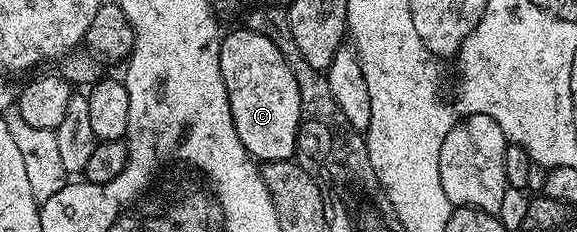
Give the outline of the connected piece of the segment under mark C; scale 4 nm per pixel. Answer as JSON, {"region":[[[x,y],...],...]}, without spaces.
{"region":[[[238,26],[234,32],[226,31],[221,38],[219,70],[223,70],[223,86],[227,86],[227,102],[231,102],[231,118],[235,122],[239,142],[243,142],[250,156],[258,162],[294,159],[297,131],[301,125],[299,86],[295,82],[291,66],[287,66],[275,42],[271,42],[271,38],[263,38],[263,34],[255,34],[255,30],[244,26]]]}

